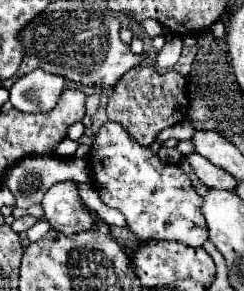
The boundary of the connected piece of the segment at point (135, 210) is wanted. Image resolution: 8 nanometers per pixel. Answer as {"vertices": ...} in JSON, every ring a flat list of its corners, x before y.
{"vertices":[[107,120,91,144,89,166,93,188,99,192,103,204,125,214,127,226,141,240,177,240,191,246,203,246,207,240,207,226,203,220,203,198,193,190,189,176,181,166,161,162,157,152,141,146,127,136,121,124]]}

